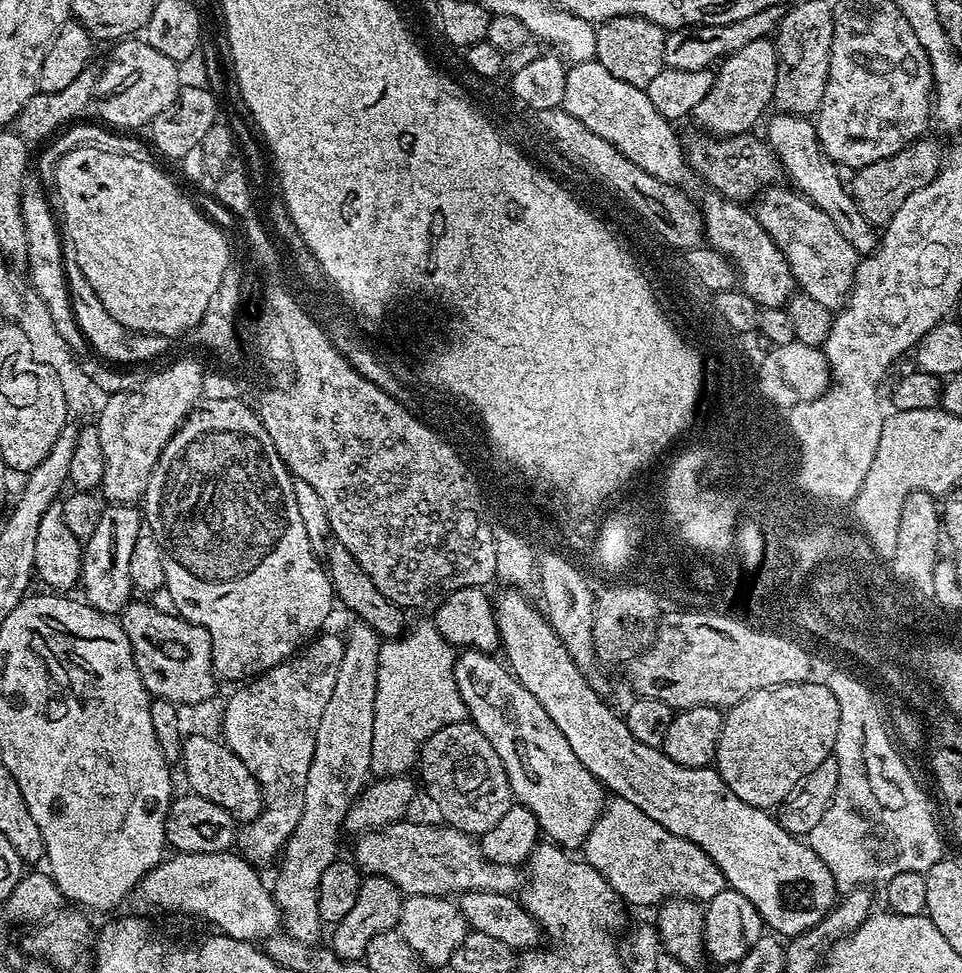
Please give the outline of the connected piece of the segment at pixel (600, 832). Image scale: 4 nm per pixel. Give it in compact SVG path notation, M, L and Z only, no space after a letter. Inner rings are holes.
M612 796L603 805L600 817L594 822L593 828L584 840L582 856L590 866L594 866L610 882L617 897L623 900L625 905L631 907L632 904L636 908L648 908L651 904L659 906L665 900L673 898L707 902L726 889L724 876L718 870L714 858L706 854L706 850L694 846L694 842L686 838L678 838L670 834L666 826L658 826L654 818L642 814L642 810L634 806L634 802L626 802L626 798L621 796Z

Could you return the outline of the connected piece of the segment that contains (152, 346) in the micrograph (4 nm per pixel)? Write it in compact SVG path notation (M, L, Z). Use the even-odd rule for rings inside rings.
M70 250L65 251L64 266L65 277L68 279L69 298L72 300L73 317L87 340L87 347L92 352L94 350L98 355L105 356L116 364L144 364L167 350L170 344L169 337L135 332L122 326L122 322L117 322L115 318L110 318L110 314L106 314L106 306L98 302L98 294L94 294L94 286L86 282L86 274L82 274L82 270L78 267L78 258L74 258Z

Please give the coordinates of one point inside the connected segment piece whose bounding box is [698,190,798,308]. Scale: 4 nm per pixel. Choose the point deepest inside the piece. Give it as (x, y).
(763, 274)

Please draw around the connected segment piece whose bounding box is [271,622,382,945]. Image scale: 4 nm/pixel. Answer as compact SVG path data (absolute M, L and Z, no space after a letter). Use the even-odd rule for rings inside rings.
M354 624L348 636L343 637L342 666L338 666L334 694L330 694L330 702L326 702L326 710L322 710L322 718L318 718L314 762L310 762L310 774L306 774L302 818L298 818L298 826L284 846L276 888L271 889L280 907L283 931L303 944L321 943L318 882L322 882L326 866L337 860L346 814L373 775L374 698L378 690L378 654L382 638L370 625Z

